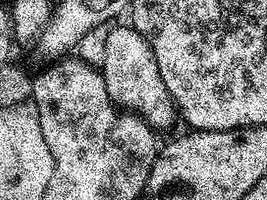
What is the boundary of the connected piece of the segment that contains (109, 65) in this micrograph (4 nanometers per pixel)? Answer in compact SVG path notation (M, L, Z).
M112 26L106 39L105 57L100 64L106 82L106 90L123 109L135 112L153 129L161 130L177 115L175 104L166 90L166 82L162 82L162 74L158 74L158 62L154 62L154 50L131 26L117 28Z

